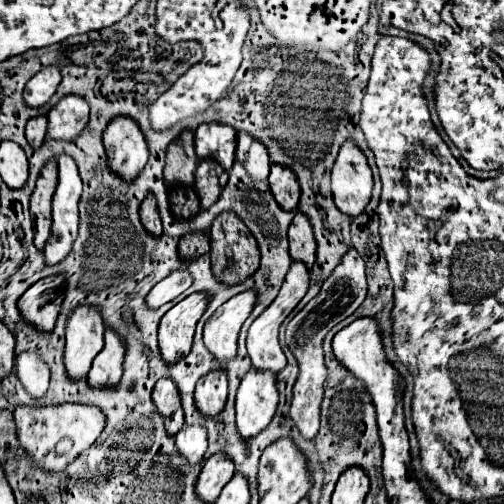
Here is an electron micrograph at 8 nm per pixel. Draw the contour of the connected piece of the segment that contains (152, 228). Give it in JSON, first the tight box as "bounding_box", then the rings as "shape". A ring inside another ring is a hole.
{"bounding_box":[140,194,162,236],"shape":[[[148,194],[142,202],[140,202],[140,220],[144,224],[144,228],[152,234],[152,236],[160,236],[162,234],[162,222],[160,222],[160,214],[156,208],[156,198],[152,194]]]}

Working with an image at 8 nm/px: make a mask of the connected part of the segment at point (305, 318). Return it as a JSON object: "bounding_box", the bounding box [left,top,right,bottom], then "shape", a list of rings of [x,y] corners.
{"bounding_box":[286,248,366,440],"shape":[[[350,248],[342,262],[334,268],[334,274],[326,278],[322,284],[322,290],[318,296],[314,296],[288,324],[286,328],[286,344],[290,346],[292,354],[298,360],[300,374],[294,384],[294,396],[292,396],[292,406],[290,406],[290,416],[300,428],[300,432],[312,440],[318,434],[320,428],[320,402],[324,398],[324,382],[326,382],[326,362],[324,362],[324,350],[322,342],[324,336],[330,332],[332,326],[348,318],[366,298],[366,274],[364,274],[364,260],[360,254]]]}

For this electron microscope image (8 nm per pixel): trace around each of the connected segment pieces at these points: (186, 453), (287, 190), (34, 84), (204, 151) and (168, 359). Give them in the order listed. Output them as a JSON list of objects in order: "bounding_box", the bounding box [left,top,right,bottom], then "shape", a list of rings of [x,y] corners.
[{"bounding_box":[176,424,208,462],"shape":[[[202,424],[182,426],[182,430],[176,434],[176,446],[188,462],[200,462],[200,458],[208,448],[206,428]]]},{"bounding_box":[268,164,300,210],"shape":[[[272,164],[268,182],[270,182],[272,194],[274,194],[276,202],[282,206],[282,210],[294,210],[298,206],[300,186],[298,186],[296,174],[288,166]]]},{"bounding_box":[24,66,62,106],"shape":[[[48,66],[44,70],[40,70],[36,76],[32,76],[24,88],[24,100],[28,106],[42,106],[46,104],[52,94],[56,92],[58,84],[60,84],[62,76],[60,76],[60,70],[56,66]]]},{"bounding_box":[196,124,236,170],"shape":[[[200,124],[196,128],[196,154],[200,160],[216,160],[224,170],[230,170],[234,164],[236,152],[236,130],[228,124]]]},{"bounding_box":[158,292,208,364],"shape":[[[196,292],[180,300],[176,306],[172,306],[172,310],[168,310],[162,316],[158,342],[166,364],[174,364],[190,352],[196,324],[204,314],[206,306],[208,306],[208,296]]]}]

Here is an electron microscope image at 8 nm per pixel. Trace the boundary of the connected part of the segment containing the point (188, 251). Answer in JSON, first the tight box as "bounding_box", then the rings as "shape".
{"bounding_box":[180,232,210,258],"shape":[[[200,232],[200,234],[184,234],[180,238],[180,254],[184,258],[198,258],[202,254],[208,252],[210,246],[210,236],[208,232]]]}

